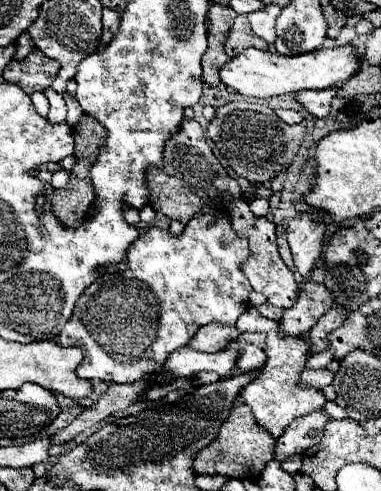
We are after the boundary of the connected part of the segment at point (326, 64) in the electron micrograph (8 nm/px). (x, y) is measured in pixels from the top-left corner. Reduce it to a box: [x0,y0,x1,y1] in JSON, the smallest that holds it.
[220,46,362,98]

